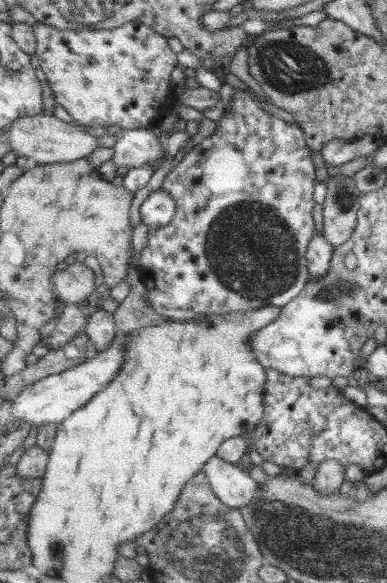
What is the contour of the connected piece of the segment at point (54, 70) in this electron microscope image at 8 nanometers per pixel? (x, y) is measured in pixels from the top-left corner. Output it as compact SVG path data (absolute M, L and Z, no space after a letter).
M32 19L28 24L33 28L36 37L35 54L39 58L39 67L46 75L57 103L76 124L102 128L107 125L118 125L124 130L150 128L154 121L170 113L179 102L177 91L171 88L178 55L170 49L168 39L152 29L152 26L134 21L114 29L88 30L79 22L67 29L60 29Z

